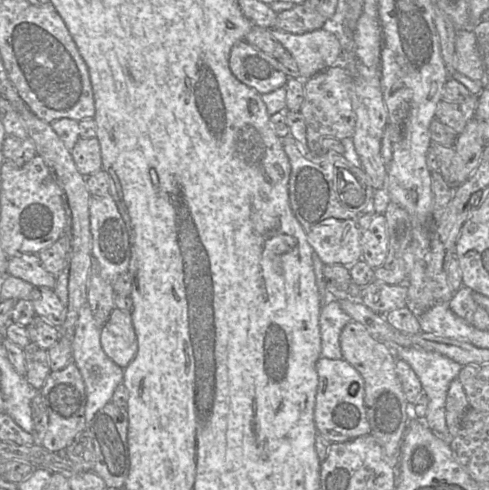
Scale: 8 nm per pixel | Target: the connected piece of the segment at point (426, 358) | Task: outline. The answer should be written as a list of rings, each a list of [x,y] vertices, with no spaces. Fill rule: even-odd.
[[[392,342],[383,343],[392,350],[396,358],[407,362],[416,373],[422,385],[422,390],[428,398],[427,412],[422,420],[437,437],[448,441],[450,436],[445,418],[446,396],[450,383],[457,379],[463,366],[438,352],[427,351],[417,347],[404,347]]]

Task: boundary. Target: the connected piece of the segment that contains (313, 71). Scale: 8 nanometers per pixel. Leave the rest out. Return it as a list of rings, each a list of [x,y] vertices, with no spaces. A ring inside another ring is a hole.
[[[324,28],[304,34],[270,29],[270,34],[296,61],[299,69],[297,79],[308,79],[334,66],[341,58],[341,42]]]

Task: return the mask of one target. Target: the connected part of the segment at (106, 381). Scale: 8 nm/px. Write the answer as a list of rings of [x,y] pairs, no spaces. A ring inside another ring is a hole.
[[[88,305],[80,308],[75,323],[72,340],[72,359],[78,367],[85,385],[86,407],[85,420],[88,423],[95,414],[105,405],[112,403],[111,399],[116,387],[122,384],[123,371],[104,352],[100,342],[101,329],[96,325],[92,312]]]

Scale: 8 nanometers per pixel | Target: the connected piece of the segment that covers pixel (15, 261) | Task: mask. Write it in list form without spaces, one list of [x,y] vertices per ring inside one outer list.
[[[37,254],[9,257],[6,273],[22,279],[34,287],[53,289],[56,283],[56,277],[42,267]]]

